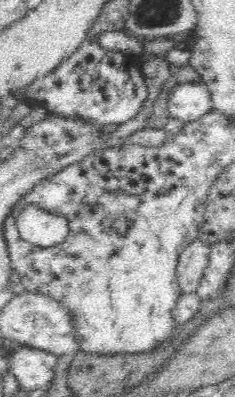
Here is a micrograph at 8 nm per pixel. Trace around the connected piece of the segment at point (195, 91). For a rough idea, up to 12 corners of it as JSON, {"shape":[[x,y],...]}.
{"shape":[[178,84],[168,114],[183,122],[211,111],[203,84]]}

